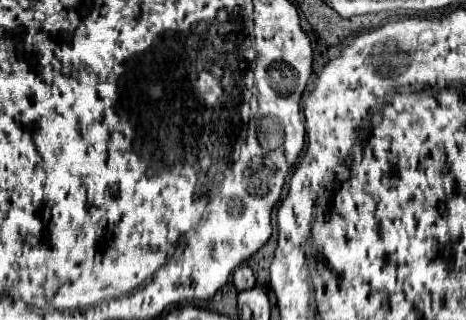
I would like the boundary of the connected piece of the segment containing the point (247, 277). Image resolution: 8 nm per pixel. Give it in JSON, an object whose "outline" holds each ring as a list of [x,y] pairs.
{"outline":[[[246,265],[238,267],[238,269],[234,271],[234,285],[236,285],[238,291],[244,291],[244,289],[252,289],[252,287],[256,287],[256,277],[254,277],[252,269],[246,267]]]}

